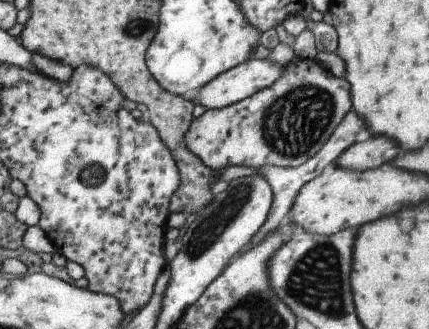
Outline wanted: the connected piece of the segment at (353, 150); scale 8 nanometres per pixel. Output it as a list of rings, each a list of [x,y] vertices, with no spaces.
[[[371,136],[361,144],[353,144],[349,146],[341,156],[335,160],[337,168],[351,168],[351,170],[365,170],[365,168],[377,168],[383,162],[391,160],[393,156],[397,156],[399,148],[397,144],[393,146],[393,142],[385,136]]]

